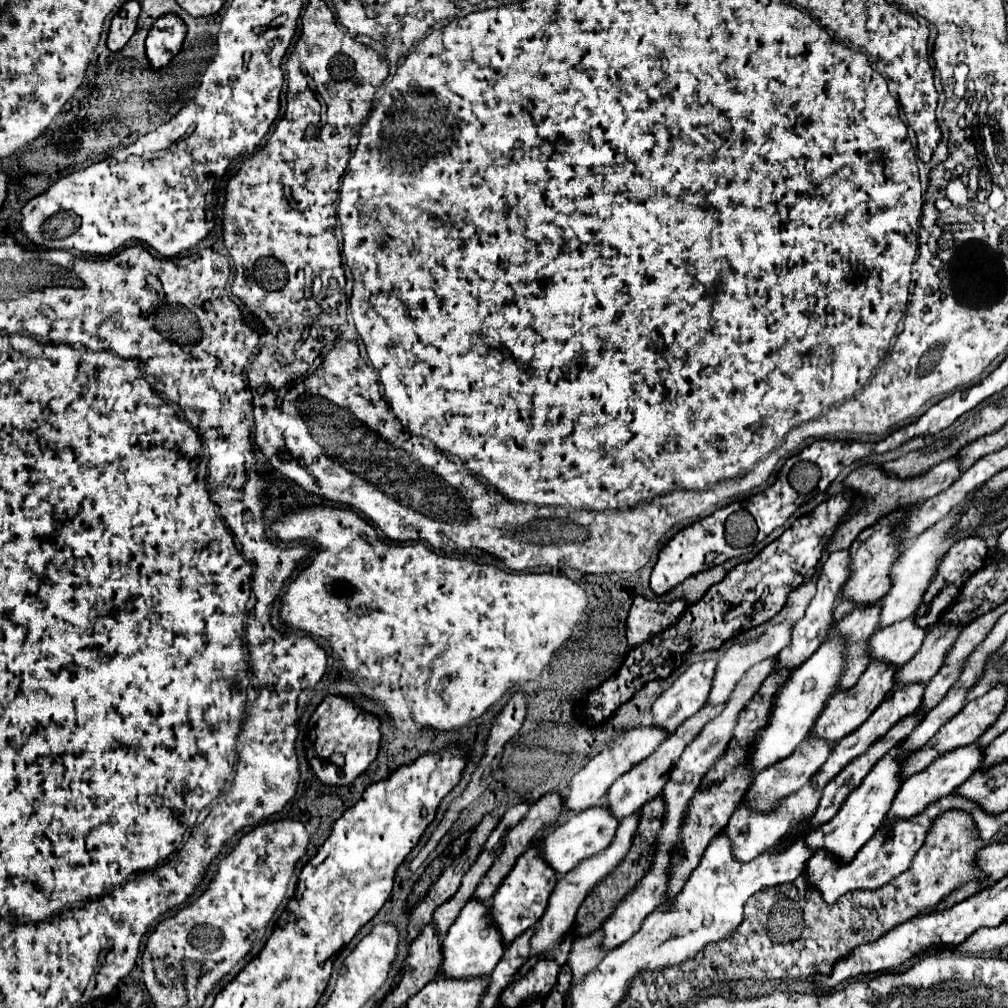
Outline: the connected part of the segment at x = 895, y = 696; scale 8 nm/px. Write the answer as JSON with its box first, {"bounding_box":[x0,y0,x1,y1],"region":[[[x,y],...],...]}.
{"bounding_box":[811,684,925,790],"region":[[[911,684],[911,686],[905,686],[905,688],[897,690],[897,692],[893,692],[887,700],[883,700],[883,702],[873,710],[873,714],[871,714],[855,732],[851,732],[849,736],[845,736],[843,740],[837,742],[837,746],[831,750],[827,762],[825,762],[825,764],[819,768],[819,772],[811,778],[813,786],[815,786],[817,790],[823,790],[831,778],[835,778],[853,758],[865,754],[867,748],[869,748],[875,740],[879,740],[881,736],[885,736],[893,724],[897,724],[897,722],[899,722],[901,718],[905,718],[905,716],[911,716],[911,712],[915,712],[917,706],[919,706],[919,702],[921,702],[921,692],[923,692],[923,688],[925,688],[925,686],[921,686],[921,684]]]}

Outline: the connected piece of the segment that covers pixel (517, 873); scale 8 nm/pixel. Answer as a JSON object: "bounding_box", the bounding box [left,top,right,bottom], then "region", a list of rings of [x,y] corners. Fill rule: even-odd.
{"bounding_box":[491,846,557,946],"region":[[[531,846],[529,852],[525,852],[517,860],[517,864],[509,872],[509,876],[501,882],[497,892],[491,896],[491,916],[493,916],[495,926],[501,932],[503,946],[511,944],[521,932],[525,932],[527,928],[533,928],[537,924],[537,920],[541,918],[541,914],[547,908],[547,900],[549,900],[549,894],[551,894],[555,882],[557,882],[555,872],[545,864],[545,860],[539,856],[539,850],[535,846]]]}

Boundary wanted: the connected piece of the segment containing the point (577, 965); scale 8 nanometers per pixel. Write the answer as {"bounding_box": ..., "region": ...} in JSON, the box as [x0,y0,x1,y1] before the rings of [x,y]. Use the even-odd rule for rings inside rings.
{"bounding_box":[567,930,605,984],"region":[[[601,930],[587,936],[587,938],[581,938],[581,940],[573,942],[573,948],[571,948],[569,958],[567,958],[567,966],[573,972],[573,984],[577,980],[581,980],[587,972],[591,972],[601,962],[601,958],[605,956],[597,948],[599,944],[601,944]]]}

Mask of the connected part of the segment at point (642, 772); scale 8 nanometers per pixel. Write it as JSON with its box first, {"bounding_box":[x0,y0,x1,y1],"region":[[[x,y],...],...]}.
{"bounding_box":[605,704,725,820],"region":[[[719,704],[719,706],[703,706],[701,712],[693,714],[689,720],[685,720],[685,724],[681,724],[673,734],[667,736],[665,742],[659,744],[659,748],[647,756],[645,760],[641,760],[637,766],[633,766],[625,776],[621,776],[619,780],[613,782],[613,786],[609,788],[609,792],[605,794],[605,800],[607,800],[607,808],[613,812],[613,816],[617,816],[617,820],[623,820],[625,816],[637,812],[637,808],[641,808],[641,804],[653,800],[653,796],[659,796],[661,794],[661,788],[665,786],[667,778],[669,778],[669,770],[671,766],[679,760],[681,752],[685,750],[685,746],[699,734],[699,730],[709,722],[713,720],[717,714],[721,714],[725,706]]]}

